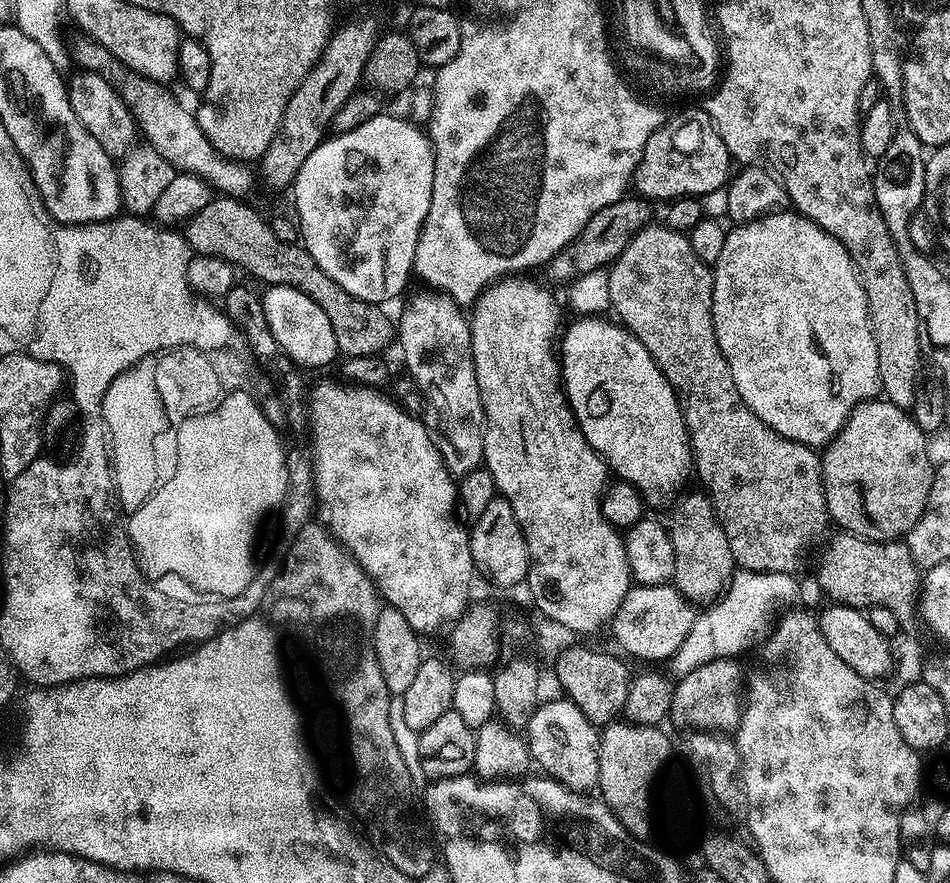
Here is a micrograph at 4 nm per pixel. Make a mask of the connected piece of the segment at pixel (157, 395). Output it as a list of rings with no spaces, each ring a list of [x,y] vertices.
[[[145,360],[138,368],[130,366],[117,372],[109,379],[100,414],[110,441],[110,455],[116,462],[156,460],[162,431],[162,390],[157,386],[158,380],[153,375],[150,360]]]

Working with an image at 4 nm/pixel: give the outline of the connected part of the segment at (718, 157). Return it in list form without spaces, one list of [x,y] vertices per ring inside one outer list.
[[[681,110],[662,125],[646,142],[640,164],[636,167],[634,188],[641,197],[649,201],[671,201],[682,196],[704,198],[707,192],[716,192],[725,187],[730,179],[730,157],[726,142],[712,125],[706,112]]]

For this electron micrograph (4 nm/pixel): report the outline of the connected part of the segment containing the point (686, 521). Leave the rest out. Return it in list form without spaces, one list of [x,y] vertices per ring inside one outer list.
[[[703,491],[690,492],[679,497],[670,523],[674,546],[674,585],[689,602],[715,602],[728,591],[728,584],[737,571],[736,559],[730,554],[726,530],[722,530],[711,500]]]

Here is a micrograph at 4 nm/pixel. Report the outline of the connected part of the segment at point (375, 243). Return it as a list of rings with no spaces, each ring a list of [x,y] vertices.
[[[379,114],[356,129],[321,139],[314,154],[302,162],[290,188],[296,195],[294,216],[303,248],[342,290],[371,304],[383,305],[384,300],[394,299],[407,286],[408,275],[411,277],[414,272],[420,227],[430,210],[434,180],[432,146],[415,123],[405,120]]]

